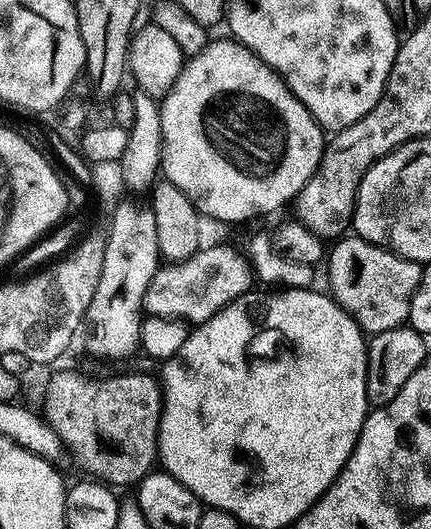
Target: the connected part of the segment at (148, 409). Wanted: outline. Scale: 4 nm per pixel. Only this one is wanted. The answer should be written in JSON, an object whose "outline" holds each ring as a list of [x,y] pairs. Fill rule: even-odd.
{"outline":[[[56,372],[44,388],[44,410],[42,416],[53,428],[58,438],[92,472],[97,472],[101,481],[109,485],[132,484],[140,481],[153,471],[158,460],[158,434],[160,415],[164,409],[164,393],[159,379],[144,372],[128,372],[125,376],[112,376],[109,380],[86,380],[74,372]]]}

